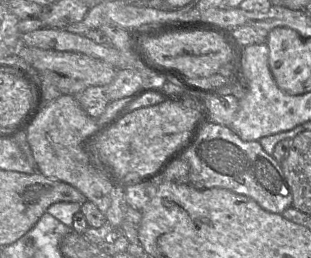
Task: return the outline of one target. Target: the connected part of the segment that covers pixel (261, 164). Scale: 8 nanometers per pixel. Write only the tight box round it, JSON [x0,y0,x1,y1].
[177,121,292,214]

